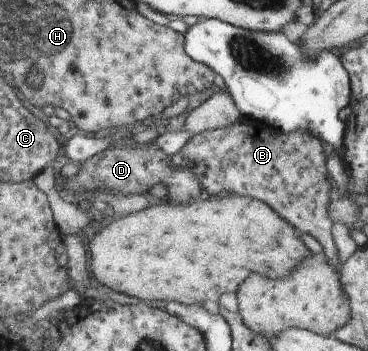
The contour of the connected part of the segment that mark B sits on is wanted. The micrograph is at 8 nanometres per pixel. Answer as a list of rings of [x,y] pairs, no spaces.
[[[242,116],[226,128],[195,134],[184,146],[184,150],[180,150],[180,154],[193,162],[193,166],[187,169],[196,174],[205,192],[218,197],[249,196],[271,205],[280,216],[295,225],[296,229],[310,234],[319,241],[325,256],[332,261],[338,272],[342,272],[344,263],[340,262],[338,246],[332,232],[335,221],[331,216],[331,205],[335,203],[337,195],[335,186],[330,186],[333,180],[329,180],[331,176],[326,170],[326,154],[324,154],[324,144],[320,142],[320,138],[314,138],[310,132],[305,131],[286,134],[266,122]]]

